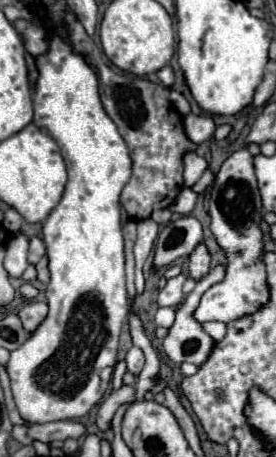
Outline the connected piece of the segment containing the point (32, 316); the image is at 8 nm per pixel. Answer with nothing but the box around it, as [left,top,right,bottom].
[19,301,47,333]

